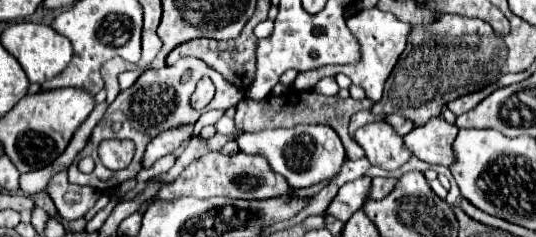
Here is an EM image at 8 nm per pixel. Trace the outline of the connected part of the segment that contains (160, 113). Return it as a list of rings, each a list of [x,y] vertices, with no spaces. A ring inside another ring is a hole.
[[[185,57],[183,61],[179,61],[177,65],[171,65],[171,67],[163,67],[163,69],[149,69],[145,71],[129,89],[121,91],[117,95],[117,99],[107,107],[107,113],[103,115],[101,123],[93,129],[91,137],[89,137],[89,143],[87,147],[77,155],[77,159],[71,163],[69,167],[69,181],[75,183],[75,185],[89,185],[101,193],[105,191],[111,191],[115,189],[117,185],[121,185],[123,181],[131,179],[137,175],[137,171],[143,169],[143,153],[145,153],[145,147],[147,143],[157,137],[161,131],[165,129],[171,129],[171,127],[177,127],[181,123],[195,123],[203,111],[197,111],[191,107],[191,95],[199,83],[199,79],[203,75],[209,75],[215,83],[215,97],[213,101],[207,105],[207,109],[229,109],[233,105],[237,105],[243,97],[245,97],[245,91],[227,83],[225,77],[221,73],[217,73],[213,67],[209,67],[207,63],[199,61],[199,59],[193,59],[193,57]],[[185,71],[193,71],[193,77],[187,81],[187,83],[181,83],[181,75]],[[103,139],[131,139],[135,143],[135,159],[129,163],[129,167],[125,169],[119,169],[119,171],[111,171],[107,169],[101,159],[97,157],[97,145],[103,141]],[[83,157],[93,157],[95,161],[95,171],[91,175],[85,175],[77,169],[77,163],[83,159]]]

